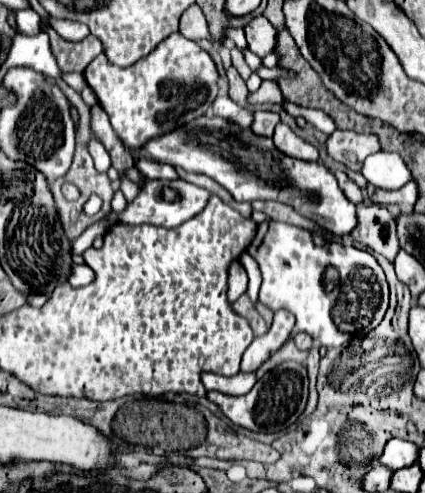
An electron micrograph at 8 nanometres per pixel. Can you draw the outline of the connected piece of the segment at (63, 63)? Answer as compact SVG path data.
M48 27L46 33L50 35L50 43L52 43L52 51L58 59L58 67L64 73L66 71L84 73L88 63L104 51L102 43L94 35L86 37L84 41L72 43L72 41L64 41L52 27Z

